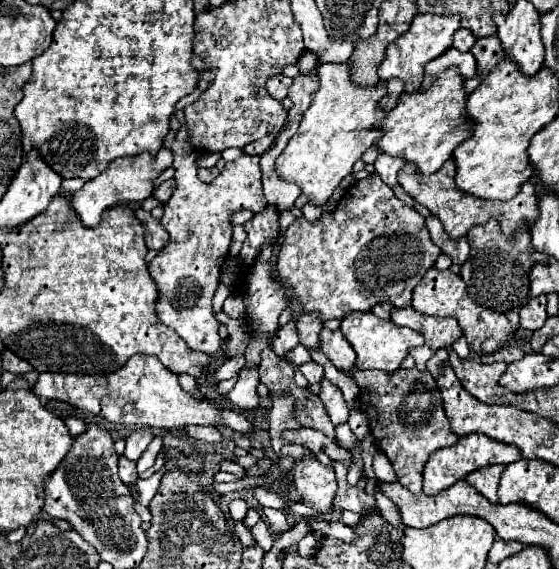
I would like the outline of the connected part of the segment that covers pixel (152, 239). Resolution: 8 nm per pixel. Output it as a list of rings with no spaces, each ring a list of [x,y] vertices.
[[[135,210],[135,216],[139,218],[139,222],[143,224],[145,228],[145,242],[147,242],[147,248],[151,250],[161,250],[161,244],[167,244],[169,242],[169,234],[165,234],[163,226],[159,220],[155,220],[149,212],[145,210]]]

